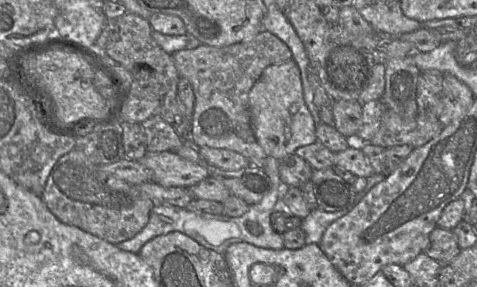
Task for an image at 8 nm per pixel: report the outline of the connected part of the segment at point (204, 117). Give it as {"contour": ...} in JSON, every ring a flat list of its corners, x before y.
{"contour":[[260,30,249,41,222,47,201,44,195,49,185,48,176,51,171,56,179,77,187,79,194,92,195,103,190,133,192,144,199,148,211,147,235,151,248,159,249,166,263,169,267,155,253,132,249,111,249,92,266,67,286,62,292,58,289,47,274,34]]}

